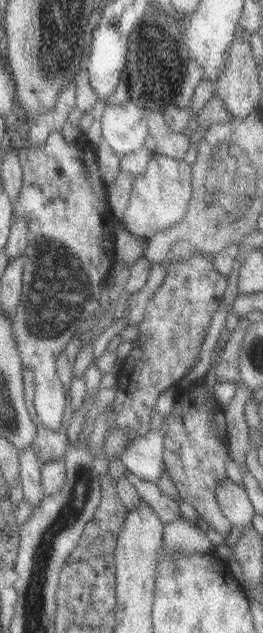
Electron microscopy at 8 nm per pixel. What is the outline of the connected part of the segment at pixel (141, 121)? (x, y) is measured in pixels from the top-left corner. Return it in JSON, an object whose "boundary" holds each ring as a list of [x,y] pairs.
{"boundary":[[[126,100],[126,102],[119,103],[118,105],[105,105],[99,122],[103,140],[106,141],[110,150],[118,157],[140,149],[144,137],[148,135],[144,109],[134,106],[130,100]]]}

